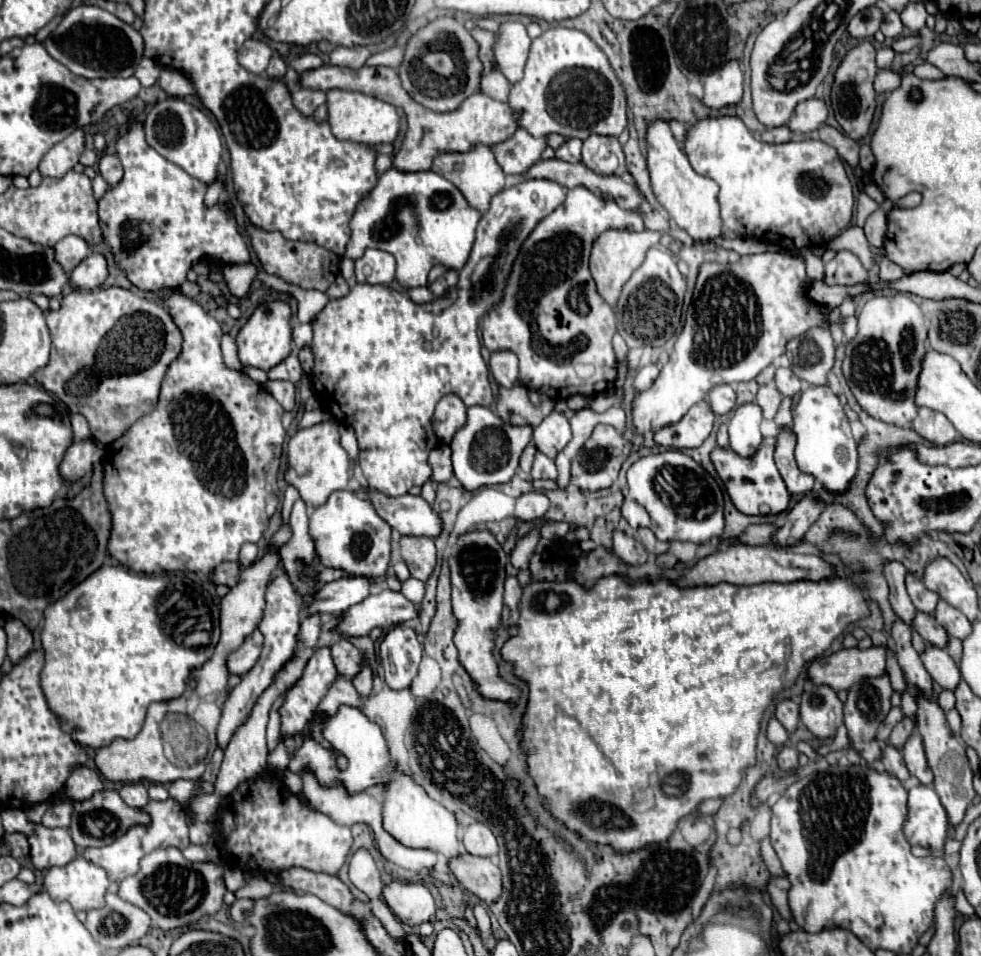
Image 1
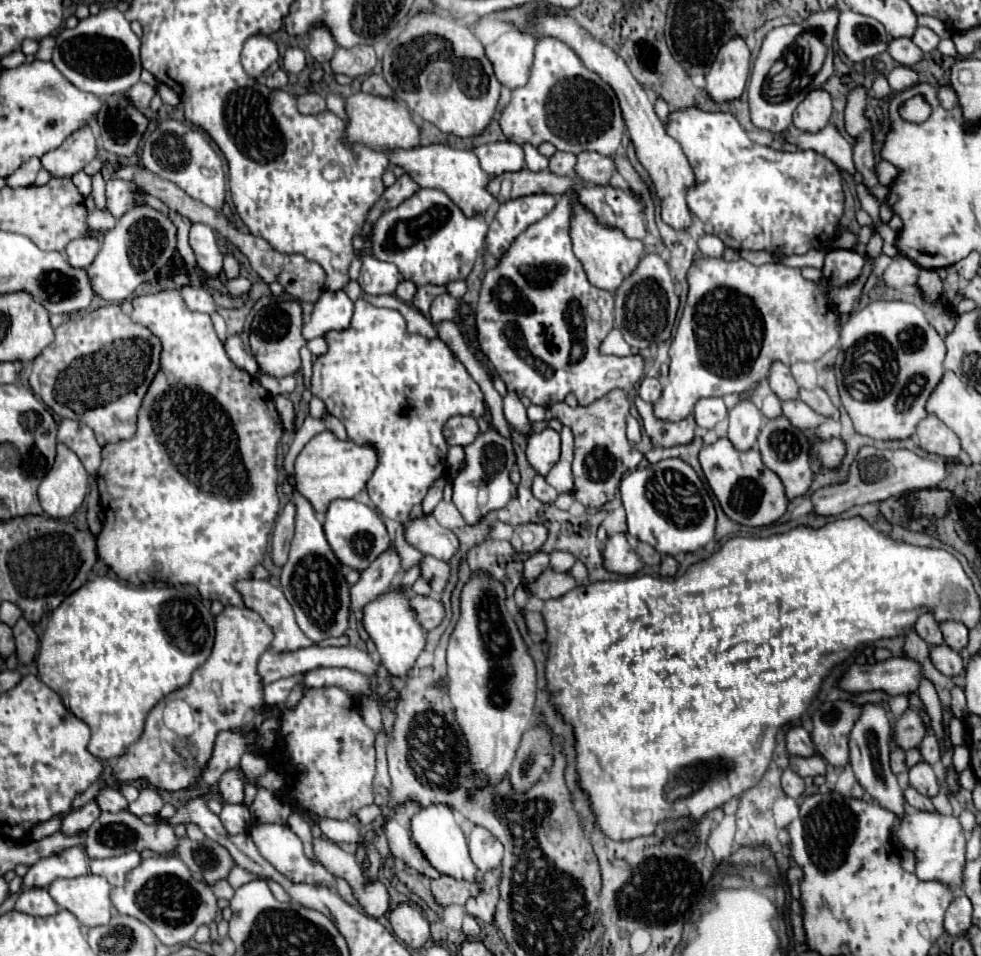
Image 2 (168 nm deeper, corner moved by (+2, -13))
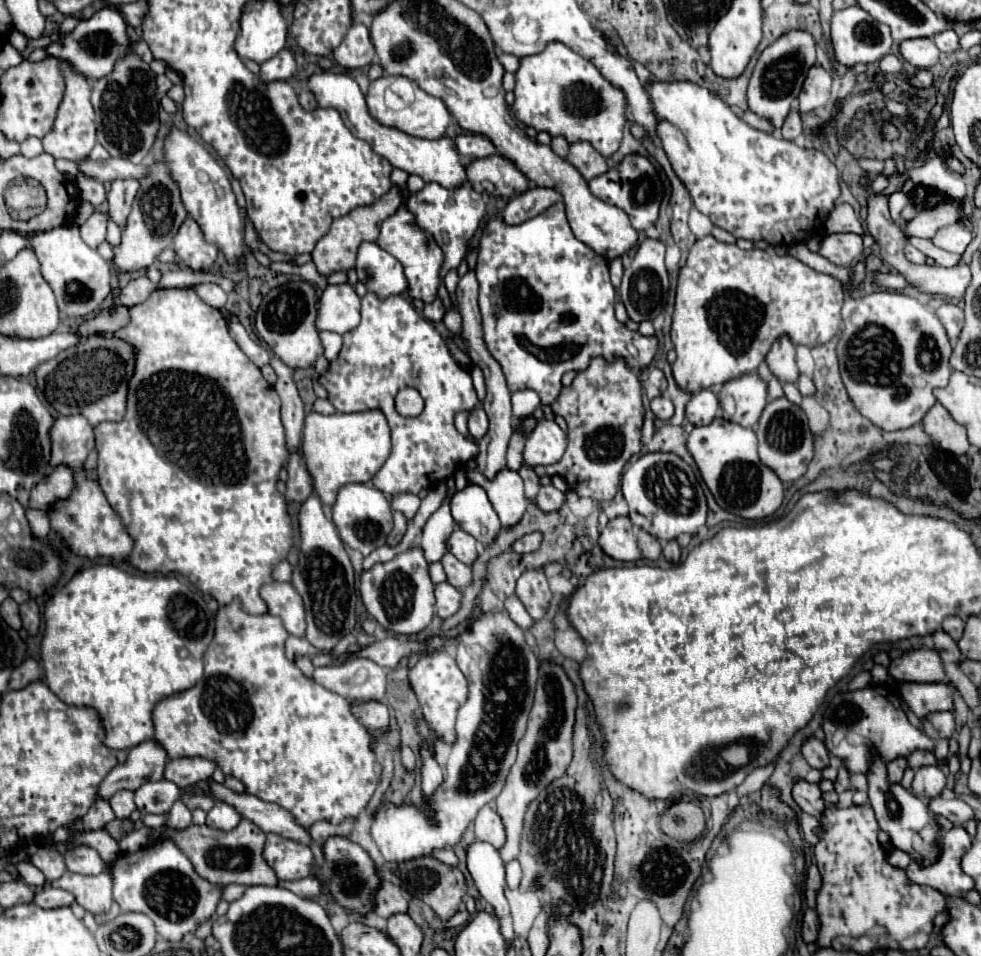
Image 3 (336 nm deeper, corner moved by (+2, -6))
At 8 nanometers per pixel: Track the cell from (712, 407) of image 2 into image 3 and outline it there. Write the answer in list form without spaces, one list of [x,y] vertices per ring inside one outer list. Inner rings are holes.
[[[702,389],[690,397],[690,403],[686,405],[686,419],[696,427],[708,425],[714,421],[718,407],[720,407],[720,401],[716,393],[710,389]]]

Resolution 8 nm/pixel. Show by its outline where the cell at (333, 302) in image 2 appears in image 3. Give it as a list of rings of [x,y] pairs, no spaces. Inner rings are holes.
[[[328,285],[320,297],[316,329],[318,331],[334,331],[346,333],[360,323],[360,297],[354,287],[344,285]]]

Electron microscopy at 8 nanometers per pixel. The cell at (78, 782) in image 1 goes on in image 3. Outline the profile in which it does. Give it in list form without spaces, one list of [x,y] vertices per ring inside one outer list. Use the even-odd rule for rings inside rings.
[[[116,791],[116,795],[112,795],[108,801],[110,801],[116,817],[130,817],[130,813],[136,809],[132,791]]]

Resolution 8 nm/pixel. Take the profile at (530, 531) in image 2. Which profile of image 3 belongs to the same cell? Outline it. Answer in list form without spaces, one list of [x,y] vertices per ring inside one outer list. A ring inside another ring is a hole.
[[[532,531],[532,533],[526,533],[524,537],[516,539],[514,545],[512,545],[512,549],[516,553],[532,553],[532,551],[536,551],[540,547],[540,541],[542,541],[540,531]]]

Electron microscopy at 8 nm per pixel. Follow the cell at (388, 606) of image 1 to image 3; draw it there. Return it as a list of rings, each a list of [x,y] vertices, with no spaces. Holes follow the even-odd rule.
[[[438,583],[434,587],[434,595],[436,595],[436,615],[438,617],[446,619],[458,611],[460,599],[462,599],[462,593],[458,589],[454,589],[448,583]]]

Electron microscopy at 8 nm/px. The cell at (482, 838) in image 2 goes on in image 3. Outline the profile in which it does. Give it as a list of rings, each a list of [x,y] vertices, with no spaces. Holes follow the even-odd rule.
[[[482,807],[478,811],[478,817],[474,819],[474,827],[476,827],[476,839],[490,843],[492,847],[500,849],[504,845],[504,825],[498,817],[498,813],[494,813],[490,807]]]

